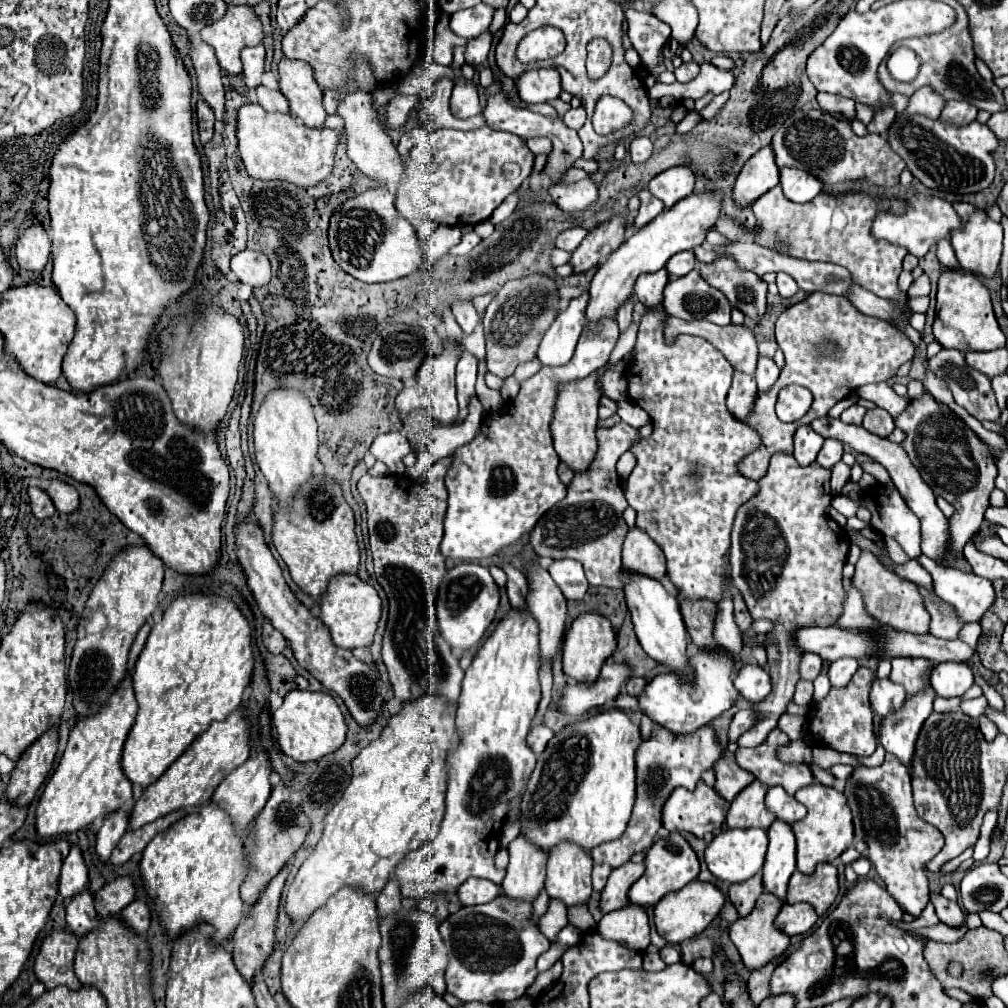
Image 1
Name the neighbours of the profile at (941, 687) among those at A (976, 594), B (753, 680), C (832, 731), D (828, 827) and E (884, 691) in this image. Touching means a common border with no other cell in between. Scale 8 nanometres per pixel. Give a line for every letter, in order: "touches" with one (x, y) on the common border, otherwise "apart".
A: apart
B: apart
C: apart
D: apart
E: apart

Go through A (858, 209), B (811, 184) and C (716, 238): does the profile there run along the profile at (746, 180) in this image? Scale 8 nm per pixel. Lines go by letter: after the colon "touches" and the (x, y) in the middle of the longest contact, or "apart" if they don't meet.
A: touches (764, 193)
B: touches (779, 176)
C: apart

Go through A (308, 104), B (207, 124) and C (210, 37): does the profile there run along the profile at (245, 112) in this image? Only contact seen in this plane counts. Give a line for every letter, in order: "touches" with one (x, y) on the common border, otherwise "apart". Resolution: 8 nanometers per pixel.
A: touches (304, 123)
B: apart
C: apart

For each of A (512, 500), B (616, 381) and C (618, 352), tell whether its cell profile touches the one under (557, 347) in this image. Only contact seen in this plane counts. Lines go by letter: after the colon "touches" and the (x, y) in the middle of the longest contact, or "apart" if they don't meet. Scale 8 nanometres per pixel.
A: touches (571, 356)
B: apart
C: apart

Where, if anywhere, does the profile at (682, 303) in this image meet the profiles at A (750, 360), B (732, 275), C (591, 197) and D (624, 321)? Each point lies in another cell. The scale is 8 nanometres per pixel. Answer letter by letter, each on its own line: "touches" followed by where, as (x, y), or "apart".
A: touches (697, 319)
B: touches (714, 287)
C: apart
D: apart

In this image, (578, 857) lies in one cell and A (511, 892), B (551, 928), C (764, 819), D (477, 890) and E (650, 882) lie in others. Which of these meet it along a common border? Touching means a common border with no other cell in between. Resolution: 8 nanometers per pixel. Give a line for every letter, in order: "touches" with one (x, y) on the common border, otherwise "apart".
A: touches (545, 871)
B: touches (560, 901)
C: apart
D: apart
E: apart

